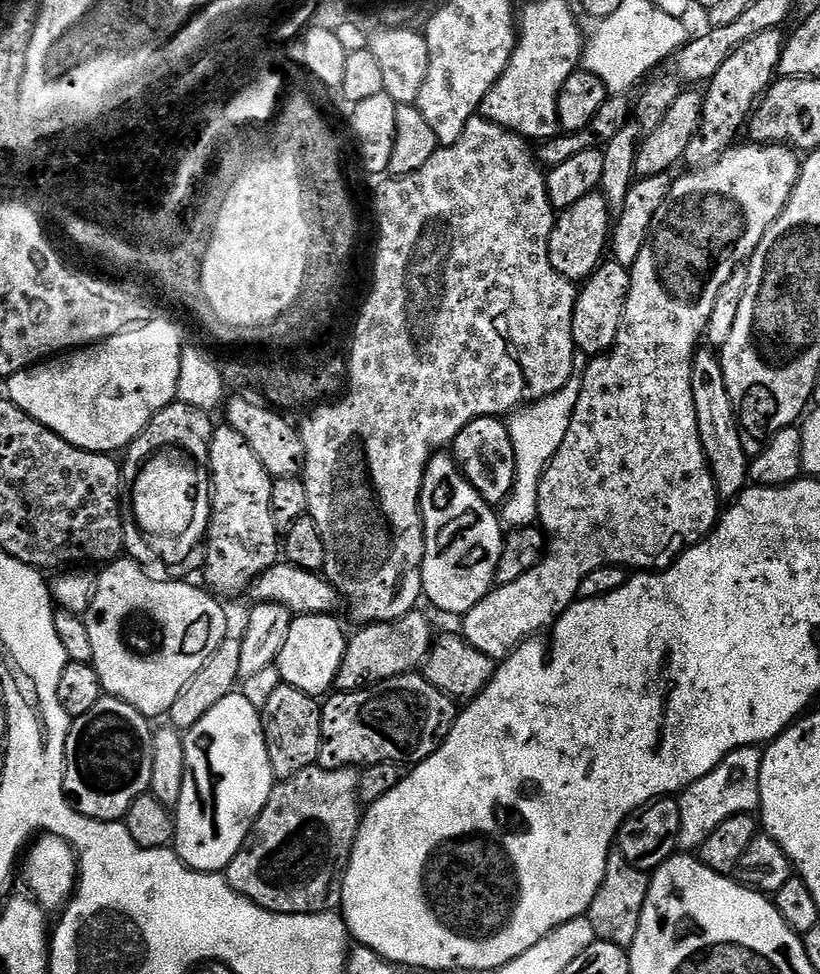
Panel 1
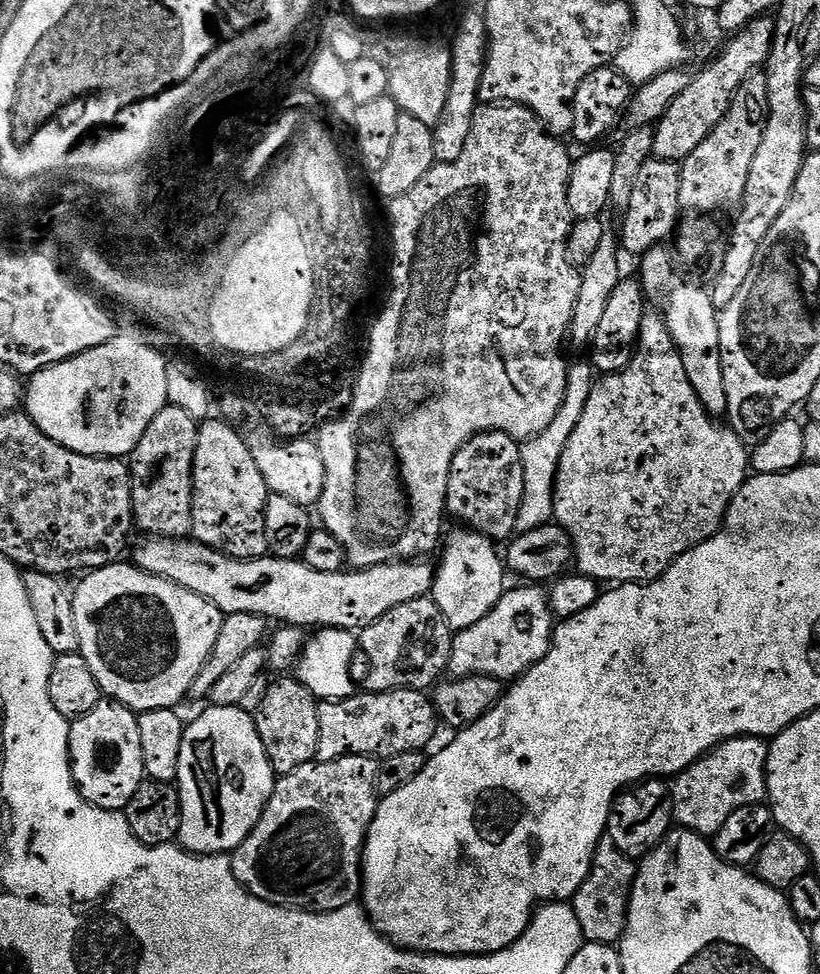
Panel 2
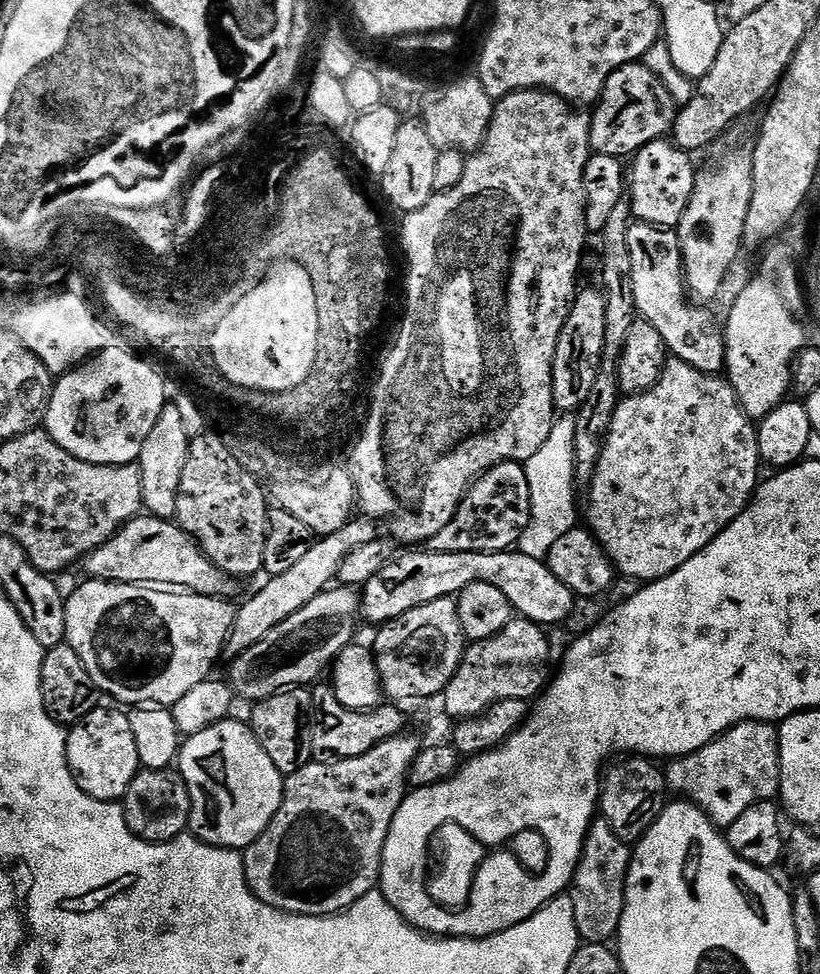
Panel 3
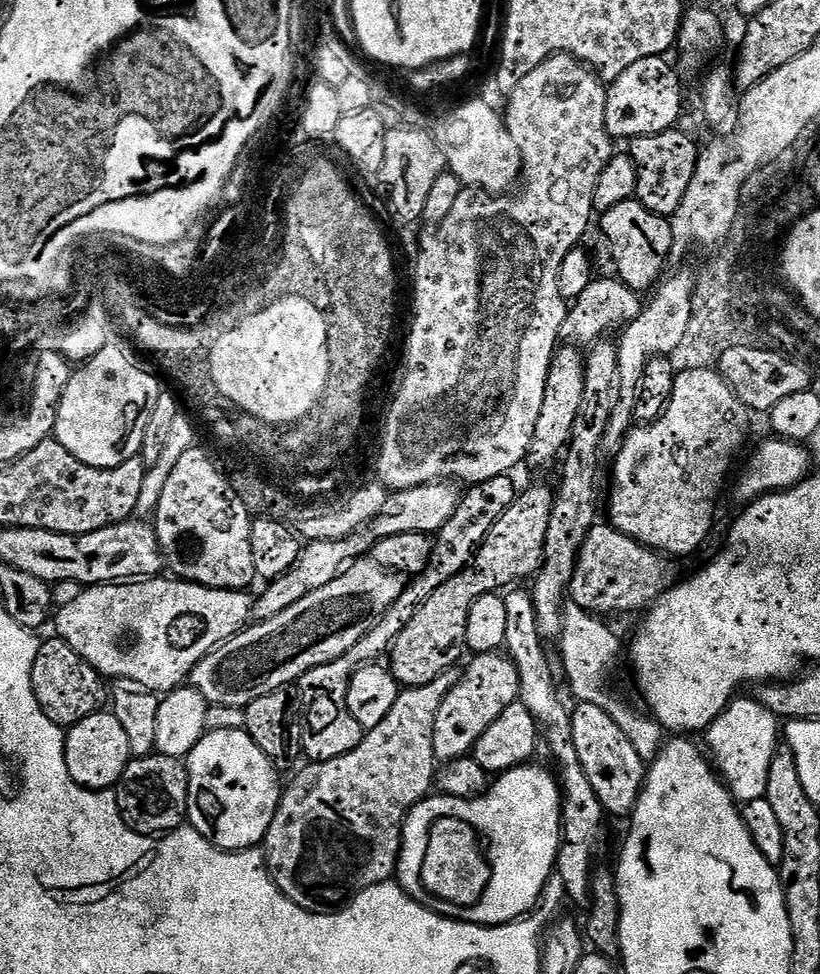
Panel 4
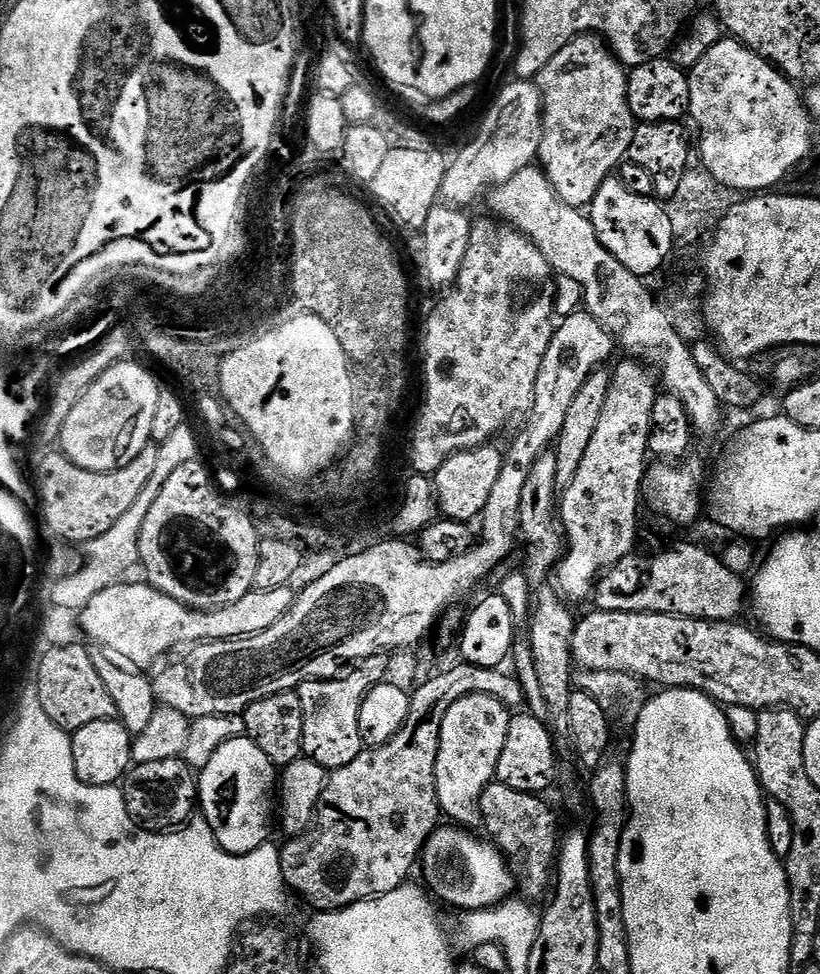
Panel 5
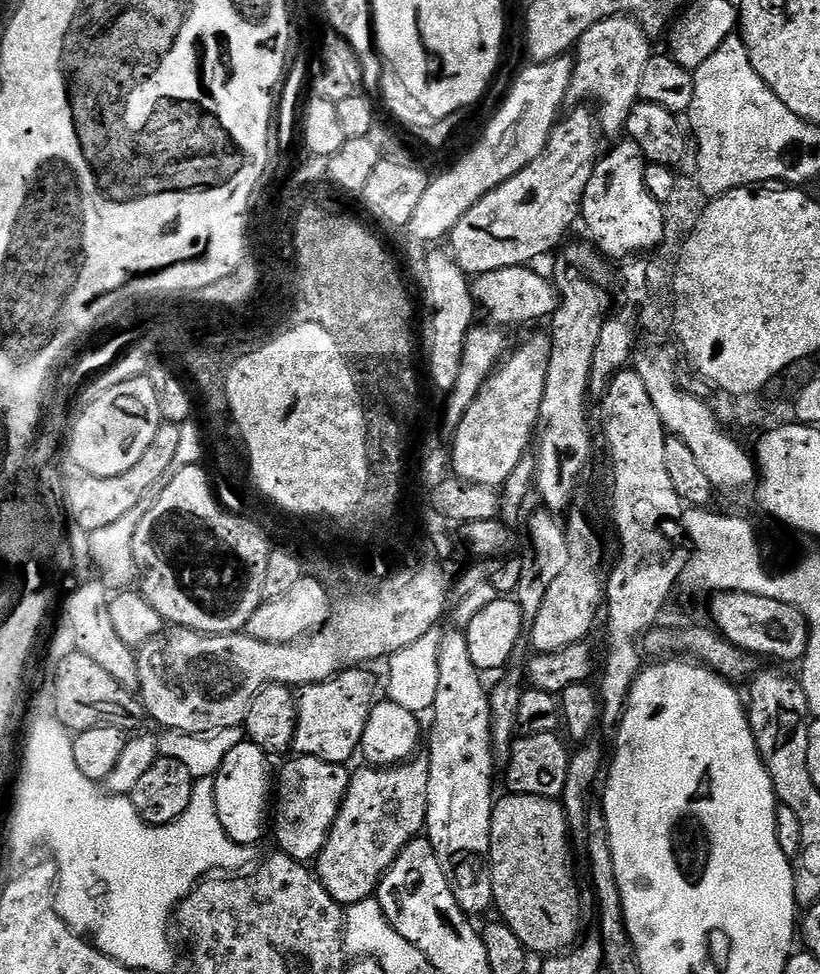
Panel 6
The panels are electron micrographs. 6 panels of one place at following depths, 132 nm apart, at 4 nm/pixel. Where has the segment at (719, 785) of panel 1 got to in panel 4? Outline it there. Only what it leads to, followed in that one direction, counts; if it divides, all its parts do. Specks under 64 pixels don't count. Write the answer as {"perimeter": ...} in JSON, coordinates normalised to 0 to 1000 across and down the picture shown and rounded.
{"perimeter":[[[899,716],[888,723],[887,729],[872,738],[860,751],[859,758],[871,778],[872,790],[880,799],[895,821],[909,825],[934,819],[939,784],[951,767],[951,739],[941,730],[929,725],[926,718]]]}

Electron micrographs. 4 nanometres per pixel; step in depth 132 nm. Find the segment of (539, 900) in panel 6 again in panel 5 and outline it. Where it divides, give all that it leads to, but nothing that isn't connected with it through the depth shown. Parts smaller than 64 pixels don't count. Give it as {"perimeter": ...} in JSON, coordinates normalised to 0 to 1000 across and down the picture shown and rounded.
{"perimeter":[[[601,803],[585,816],[585,841],[589,849],[595,849],[599,866],[615,876],[633,919],[645,926],[662,925],[676,908],[676,888],[680,878],[678,838],[672,828],[657,816],[622,811],[622,807]]]}

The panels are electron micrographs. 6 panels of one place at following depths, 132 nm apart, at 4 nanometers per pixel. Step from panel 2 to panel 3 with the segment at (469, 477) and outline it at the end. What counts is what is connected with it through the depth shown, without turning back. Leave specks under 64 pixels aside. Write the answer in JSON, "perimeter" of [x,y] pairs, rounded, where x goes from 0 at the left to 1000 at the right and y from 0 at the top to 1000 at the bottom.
{"perimeter":[[[633,473],[604,476],[582,490],[571,502],[554,532],[523,555],[526,566],[537,568],[616,567],[626,564],[646,532],[646,497]]]}

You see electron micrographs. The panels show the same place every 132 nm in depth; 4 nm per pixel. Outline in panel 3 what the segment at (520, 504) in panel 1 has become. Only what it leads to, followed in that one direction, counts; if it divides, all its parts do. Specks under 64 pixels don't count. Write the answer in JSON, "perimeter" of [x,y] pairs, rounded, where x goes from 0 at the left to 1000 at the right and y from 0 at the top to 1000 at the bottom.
{"perimeter":[[[684,426],[674,434],[673,440],[671,441],[671,450],[666,450],[666,454],[661,454],[660,460],[656,461],[656,466],[651,466],[651,470],[638,473],[637,477],[640,483],[641,492],[646,497],[646,532],[640,546],[635,548],[632,565],[637,569],[646,569],[646,573],[667,576],[676,556],[680,556],[680,552],[685,552],[685,548],[690,548],[698,542],[704,541],[702,500],[705,500],[705,494],[702,491],[702,467],[700,466],[701,436],[701,426]]]}

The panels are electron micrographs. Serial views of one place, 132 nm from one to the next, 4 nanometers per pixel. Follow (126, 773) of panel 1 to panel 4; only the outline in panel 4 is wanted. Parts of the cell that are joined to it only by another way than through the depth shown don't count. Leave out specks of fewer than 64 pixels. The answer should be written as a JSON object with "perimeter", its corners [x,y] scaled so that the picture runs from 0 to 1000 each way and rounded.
{"perimeter":[[[123,729],[100,737],[89,747],[82,748],[78,757],[78,777],[80,791],[95,807],[110,809],[113,813],[140,810],[146,804],[156,781],[162,779],[159,761],[154,758],[151,746],[135,729]]]}

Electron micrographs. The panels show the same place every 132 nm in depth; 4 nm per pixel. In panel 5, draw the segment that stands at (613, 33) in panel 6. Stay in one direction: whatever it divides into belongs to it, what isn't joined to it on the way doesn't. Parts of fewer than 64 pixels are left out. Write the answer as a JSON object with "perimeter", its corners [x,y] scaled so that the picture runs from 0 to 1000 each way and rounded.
{"perimeter":[[[713,35],[711,37],[702,37],[690,47],[685,47],[685,51],[680,51],[680,55],[676,55],[676,60],[671,60],[671,64],[666,64],[666,68],[659,73],[657,78],[652,79],[651,85],[657,90],[661,100],[659,154],[656,157],[657,171],[661,174],[663,180],[668,182],[670,190],[685,203],[685,207],[690,207],[696,214],[716,215],[722,208],[724,199],[729,199],[734,187],[743,184],[755,174],[756,169],[762,167],[766,155],[768,154],[768,146],[773,146],[773,138],[776,137],[778,124],[772,119],[766,108],[766,74],[761,67],[746,56],[740,44],[733,38],[726,35]]]}

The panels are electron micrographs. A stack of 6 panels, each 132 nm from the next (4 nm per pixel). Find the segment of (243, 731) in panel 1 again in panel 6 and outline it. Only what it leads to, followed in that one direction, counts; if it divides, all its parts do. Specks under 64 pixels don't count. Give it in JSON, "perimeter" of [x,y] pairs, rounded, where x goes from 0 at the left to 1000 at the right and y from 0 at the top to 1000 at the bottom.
{"perimeter":[[[299,762],[280,770],[276,782],[262,795],[263,835],[287,867],[312,869],[322,858],[322,841],[329,838],[329,814],[334,809],[333,802],[327,802],[327,784],[328,777],[316,766]]]}

